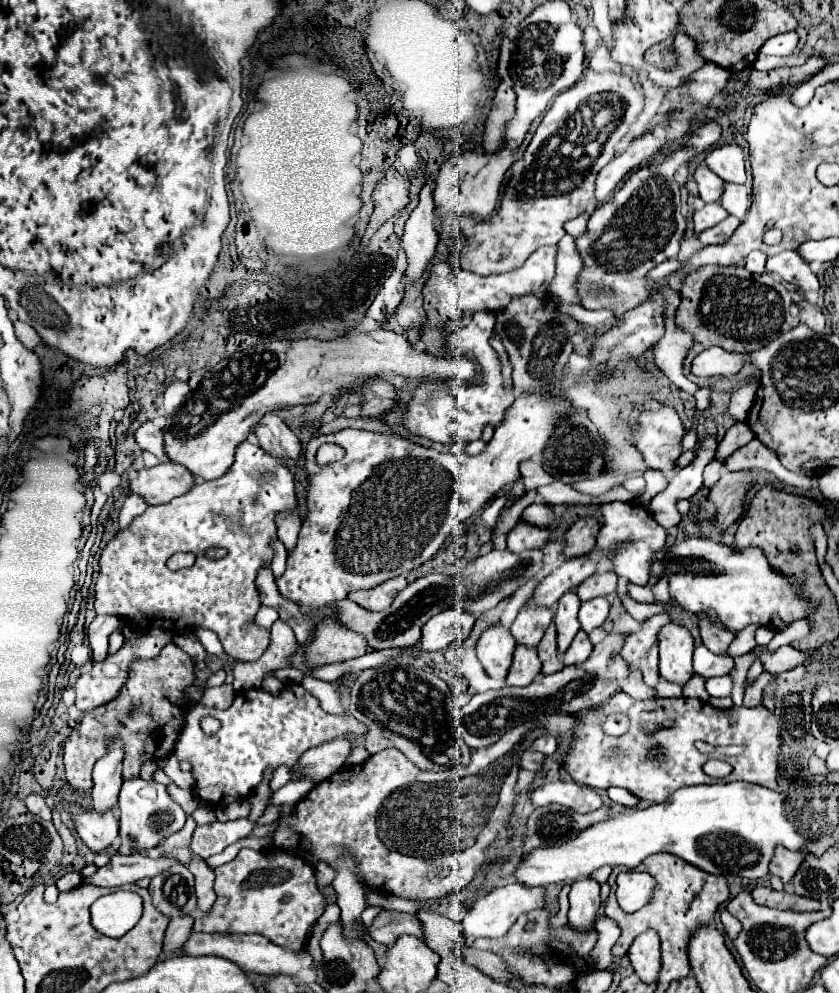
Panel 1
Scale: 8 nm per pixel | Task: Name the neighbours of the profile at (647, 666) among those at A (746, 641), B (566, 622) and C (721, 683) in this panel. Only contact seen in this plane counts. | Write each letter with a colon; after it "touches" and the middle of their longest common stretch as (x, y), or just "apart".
A: apart
B: apart
C: apart

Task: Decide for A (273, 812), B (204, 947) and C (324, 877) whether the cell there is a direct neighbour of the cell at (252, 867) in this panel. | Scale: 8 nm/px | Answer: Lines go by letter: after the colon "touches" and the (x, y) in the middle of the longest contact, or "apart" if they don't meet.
A: apart
B: touches (253, 933)
C: touches (315, 877)

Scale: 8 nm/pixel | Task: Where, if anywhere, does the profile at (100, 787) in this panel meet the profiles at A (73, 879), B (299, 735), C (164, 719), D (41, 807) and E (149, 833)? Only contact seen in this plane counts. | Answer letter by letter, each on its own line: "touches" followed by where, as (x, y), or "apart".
A: apart
B: apart
C: touches (105, 756)
D: apart
E: touches (118, 794)

